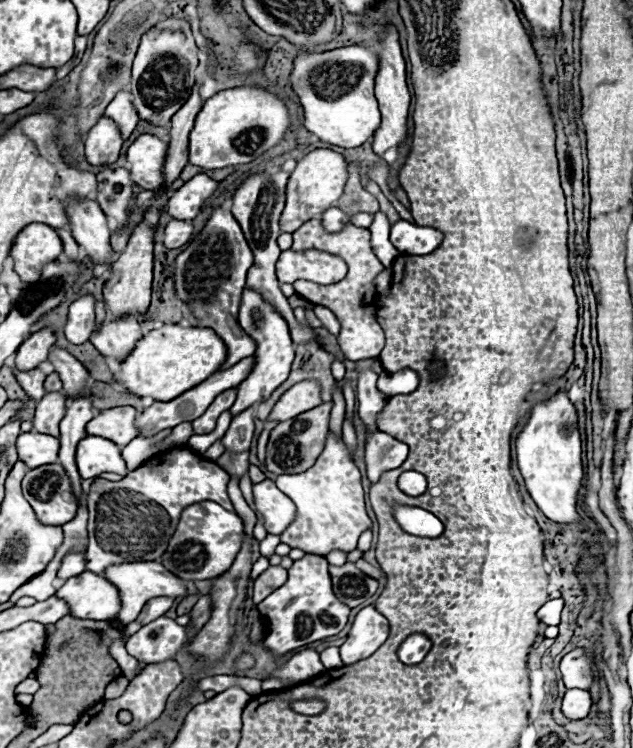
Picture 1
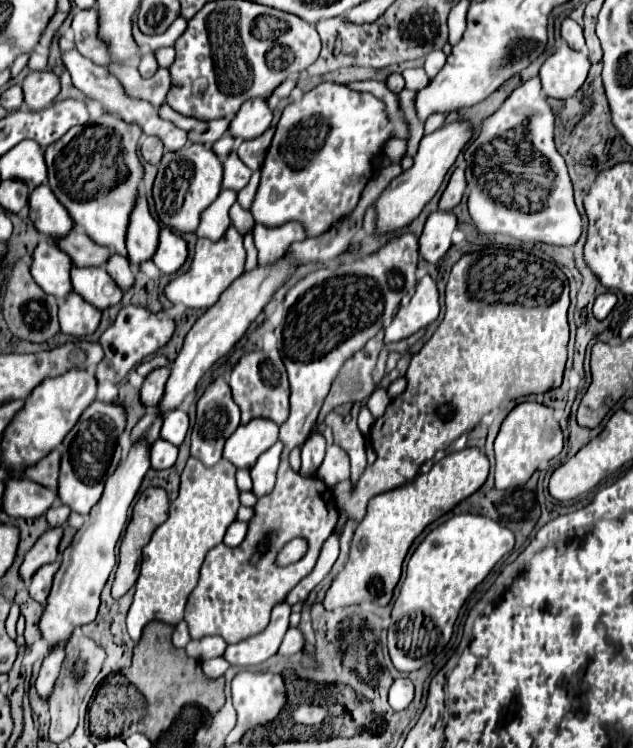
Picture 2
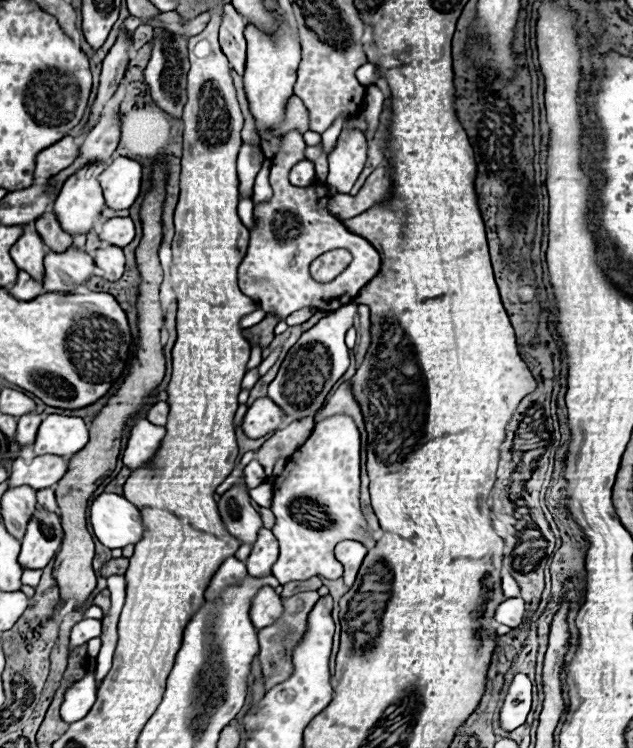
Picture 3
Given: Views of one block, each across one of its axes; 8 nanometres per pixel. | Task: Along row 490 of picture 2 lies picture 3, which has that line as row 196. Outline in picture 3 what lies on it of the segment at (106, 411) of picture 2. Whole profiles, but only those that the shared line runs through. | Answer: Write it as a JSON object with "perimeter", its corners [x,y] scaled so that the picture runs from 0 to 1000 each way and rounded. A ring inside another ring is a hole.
{"perimeter":[[[164,217],[136,219],[101,243],[85,270],[85,283],[95,302],[114,316],[139,313],[164,278],[164,262],[155,246],[155,233],[161,227]]]}

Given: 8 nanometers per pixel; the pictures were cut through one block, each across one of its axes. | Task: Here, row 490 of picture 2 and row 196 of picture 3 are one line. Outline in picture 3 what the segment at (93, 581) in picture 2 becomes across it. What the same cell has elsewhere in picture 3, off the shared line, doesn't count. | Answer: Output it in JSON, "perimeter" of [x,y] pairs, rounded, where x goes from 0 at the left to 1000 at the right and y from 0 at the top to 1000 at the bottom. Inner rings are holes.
{"perimeter":[[[186,209],[158,235],[167,275],[180,281],[202,281],[221,259],[224,225],[215,214]]]}

